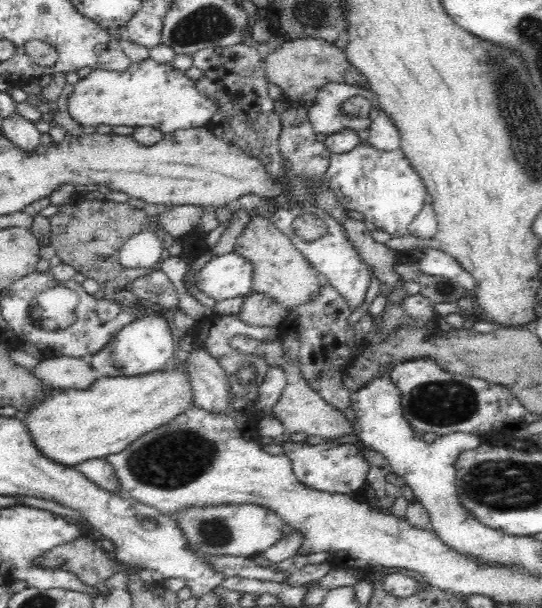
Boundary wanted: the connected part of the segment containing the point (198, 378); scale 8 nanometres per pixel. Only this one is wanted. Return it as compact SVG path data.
M193 349L182 363L193 389L193 404L203 410L222 413L227 407L231 387L225 371L205 349Z

